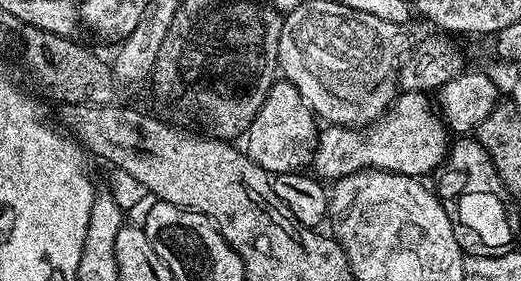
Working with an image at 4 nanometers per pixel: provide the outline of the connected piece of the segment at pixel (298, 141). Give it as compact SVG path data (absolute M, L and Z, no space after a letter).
M279 79L274 82L260 113L249 126L245 137L245 151L256 164L271 175L285 174L304 170L312 164L318 138L319 123L312 108L293 84L286 79Z

